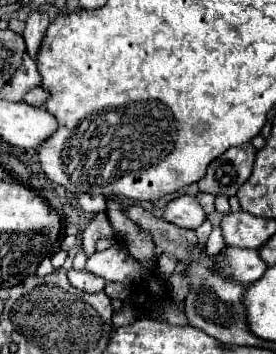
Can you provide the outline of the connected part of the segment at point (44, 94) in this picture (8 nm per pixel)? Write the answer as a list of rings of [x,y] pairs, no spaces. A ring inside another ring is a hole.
[[[36,87],[34,91],[30,91],[30,95],[26,95],[26,103],[30,103],[30,105],[44,105],[46,101],[50,99],[50,93],[46,91],[46,89],[42,89],[42,87]]]

